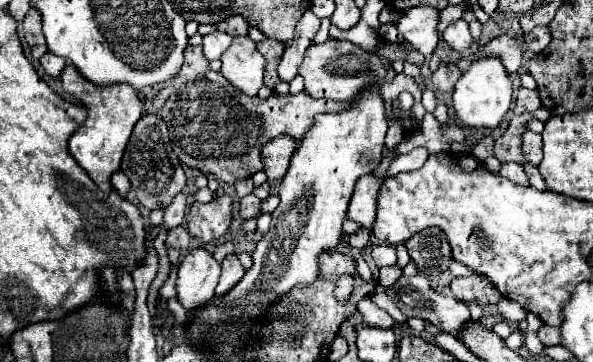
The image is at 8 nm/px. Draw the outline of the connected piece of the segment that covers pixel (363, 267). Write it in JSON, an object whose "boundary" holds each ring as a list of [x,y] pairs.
{"boundary":[[[349,246],[349,249],[350,249],[350,252],[351,252],[354,260],[356,261],[358,274],[360,274],[360,276],[364,280],[370,280],[372,278],[372,272],[371,272],[368,264],[366,263],[366,261],[360,255],[360,253],[359,253],[360,251],[351,246]]]}

